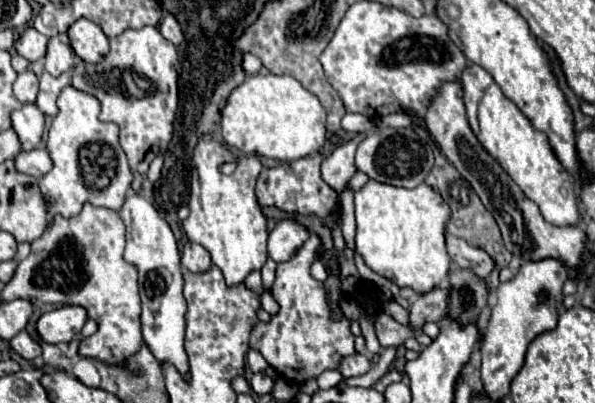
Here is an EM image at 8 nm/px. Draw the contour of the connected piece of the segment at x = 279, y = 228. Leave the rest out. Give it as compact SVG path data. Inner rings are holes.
M293 219L279 221L269 235L269 245L267 245L269 257L277 263L289 261L301 249L301 243L309 239L309 235L311 231Z

